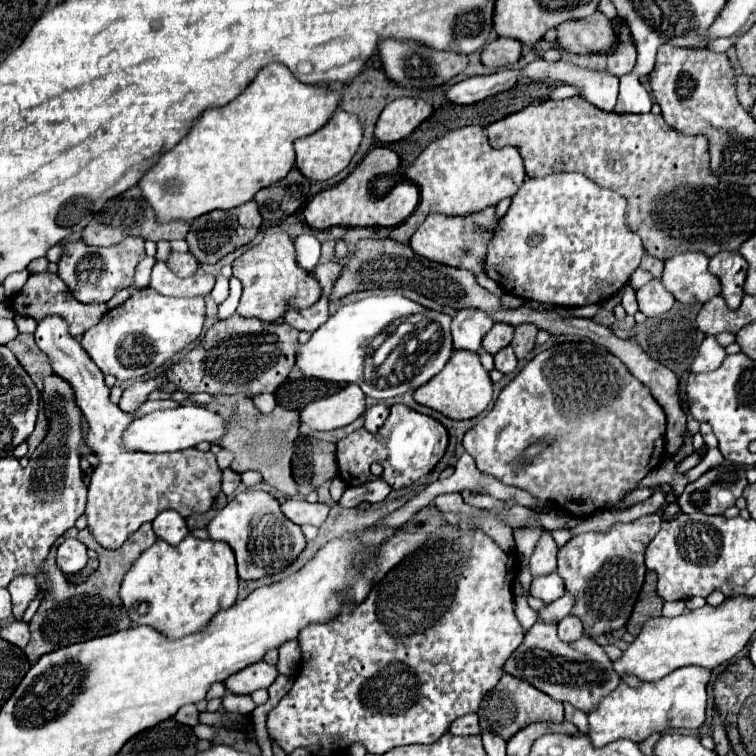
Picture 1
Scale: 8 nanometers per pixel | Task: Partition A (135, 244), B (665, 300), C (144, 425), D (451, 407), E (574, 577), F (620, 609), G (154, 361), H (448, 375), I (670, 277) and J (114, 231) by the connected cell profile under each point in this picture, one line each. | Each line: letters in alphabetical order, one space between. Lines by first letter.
A
B
C
D H
E F
G
I
J

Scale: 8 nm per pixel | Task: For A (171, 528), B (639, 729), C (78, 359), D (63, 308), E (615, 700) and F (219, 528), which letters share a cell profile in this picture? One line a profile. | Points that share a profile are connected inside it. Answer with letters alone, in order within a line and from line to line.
A
B E
C
D
F

